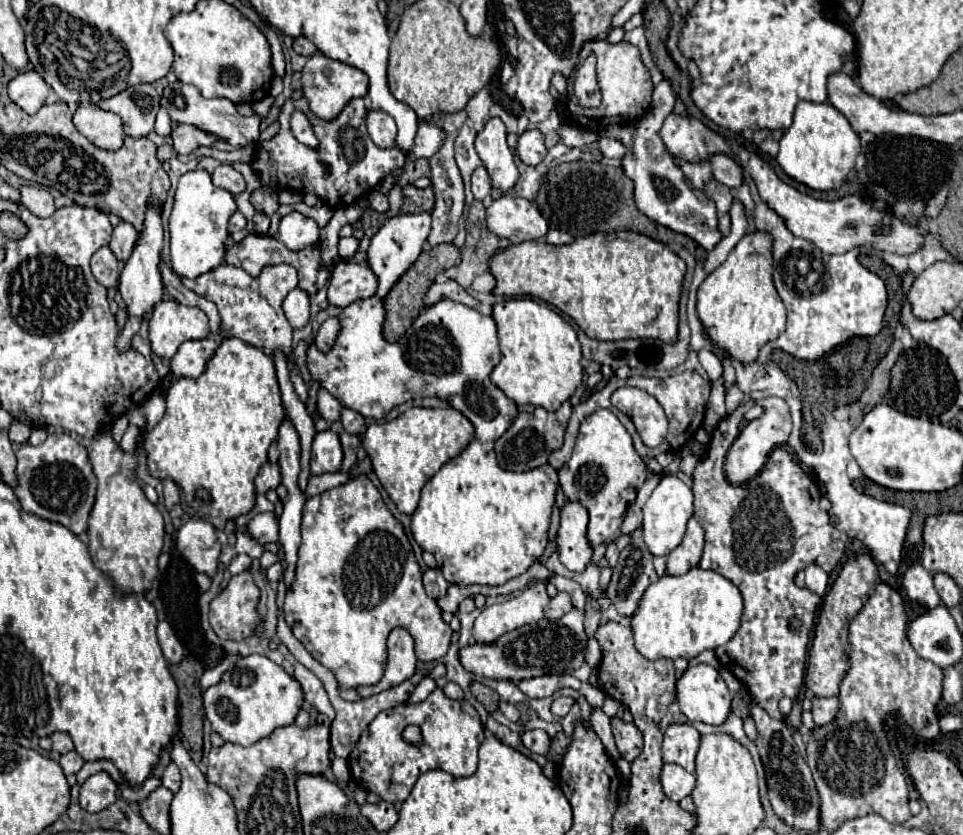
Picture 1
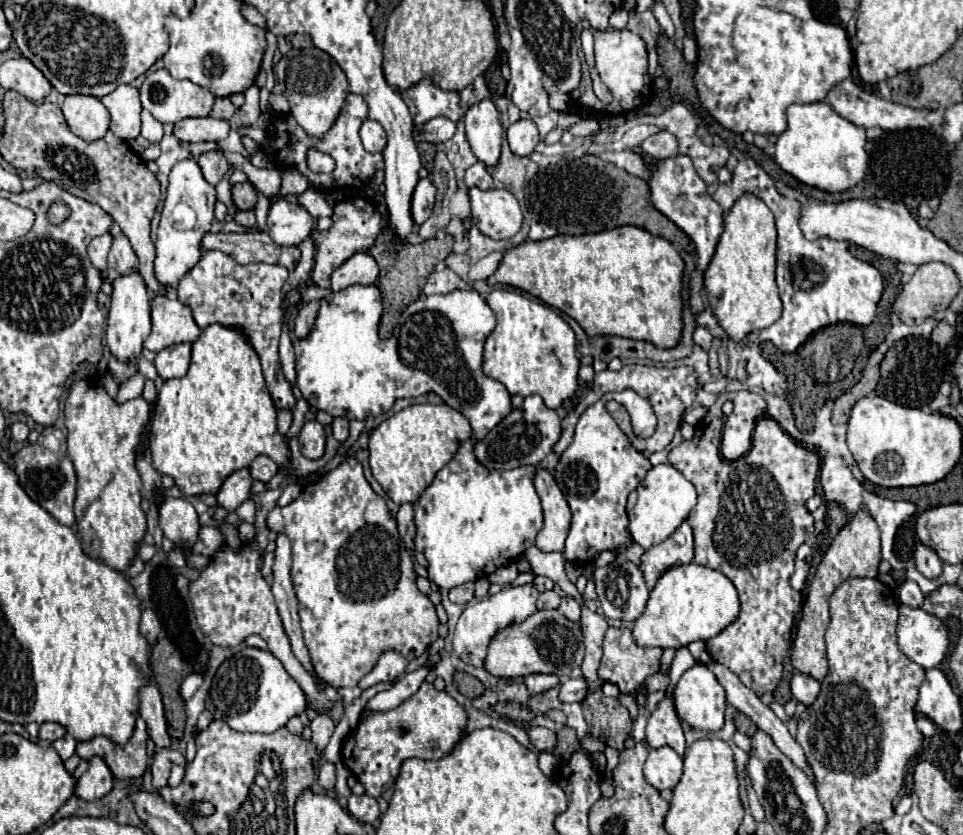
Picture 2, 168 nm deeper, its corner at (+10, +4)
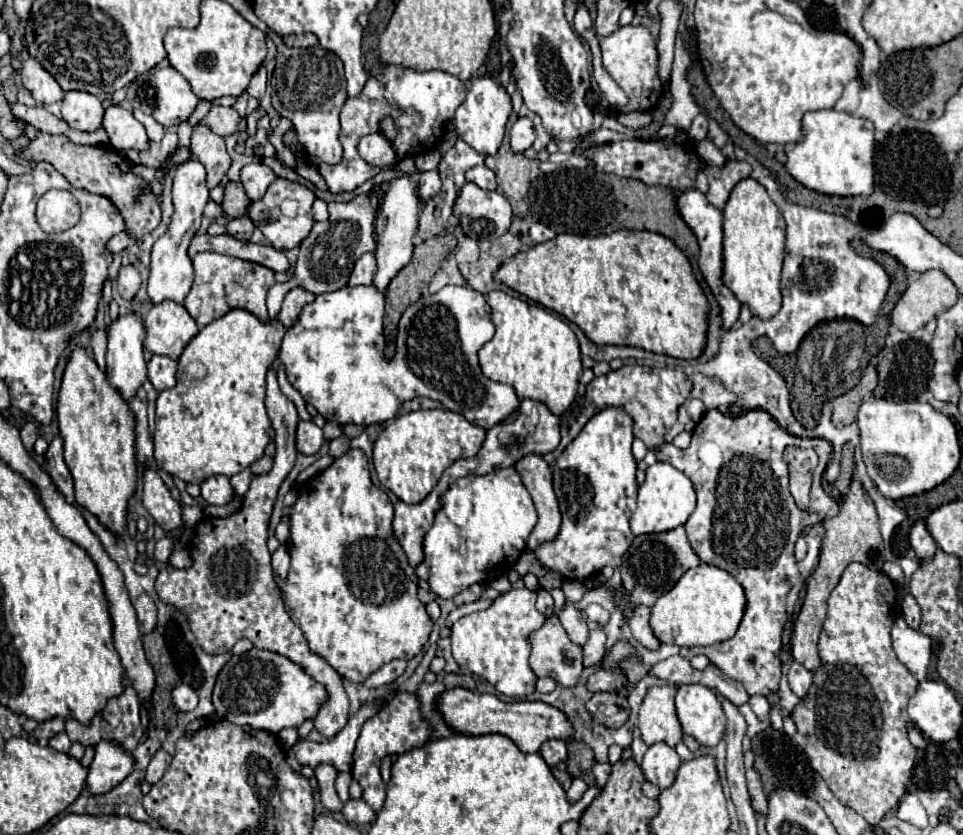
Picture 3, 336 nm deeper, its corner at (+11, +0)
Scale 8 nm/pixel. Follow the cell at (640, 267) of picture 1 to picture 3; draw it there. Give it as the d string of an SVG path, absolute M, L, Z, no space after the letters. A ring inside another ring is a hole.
M621 229L601 237L561 233L505 261L495 273L495 281L573 321L595 345L639 347L677 359L697 359L707 345L709 301L685 253L661 233L635 229Z

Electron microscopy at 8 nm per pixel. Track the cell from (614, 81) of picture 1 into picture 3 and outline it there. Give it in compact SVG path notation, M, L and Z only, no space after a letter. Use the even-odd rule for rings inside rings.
M625 25L607 37L599 37L599 43L603 51L603 67L609 71L609 75L629 97L629 103L625 107L619 107L617 111L619 113L651 111L651 107L655 107L661 97L661 79L657 75L657 67L659 67L657 41L651 35L649 27Z

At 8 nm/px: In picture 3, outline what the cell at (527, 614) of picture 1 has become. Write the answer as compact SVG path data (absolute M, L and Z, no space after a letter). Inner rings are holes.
M523 587L523 589L511 589L511 591L495 597L493 603L487 609L469 613L469 615L457 619L451 625L451 645L453 645L453 657L455 657L455 661L461 667L467 667L469 671L473 671L475 675L485 677L499 693L503 693L507 697L529 697L531 693L535 693L537 675L529 667L529 655L531 655L529 637L531 637L533 631L541 629L541 625L547 619L545 615L541 615L535 609L535 599L537 599L537 593L529 591L527 587Z

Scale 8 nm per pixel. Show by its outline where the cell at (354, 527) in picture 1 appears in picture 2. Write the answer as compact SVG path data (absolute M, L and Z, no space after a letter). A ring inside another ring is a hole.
M354 457L306 485L292 505L274 507L266 517L266 527L276 533L286 533L292 541L290 575L298 597L304 641L318 677L330 687L356 687L386 649L396 649L410 661L420 657L438 639L436 609L432 601L416 589L412 555L398 535L386 501L372 491L362 473L362 465Z

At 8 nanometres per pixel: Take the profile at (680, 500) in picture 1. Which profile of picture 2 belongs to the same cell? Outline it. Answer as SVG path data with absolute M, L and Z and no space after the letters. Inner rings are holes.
M672 465L652 467L636 491L638 491L638 501L628 515L630 519L628 529L630 529L632 539L644 549L650 549L652 545L666 541L680 527L680 523L688 517L690 509L696 505L694 485L682 473L678 473Z

